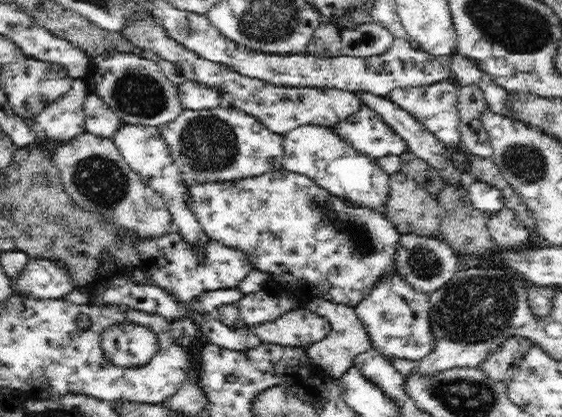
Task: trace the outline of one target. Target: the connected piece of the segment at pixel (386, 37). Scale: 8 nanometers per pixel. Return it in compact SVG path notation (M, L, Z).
M370 21L354 29L340 31L340 47L345 56L378 57L386 53L393 42L392 30Z

